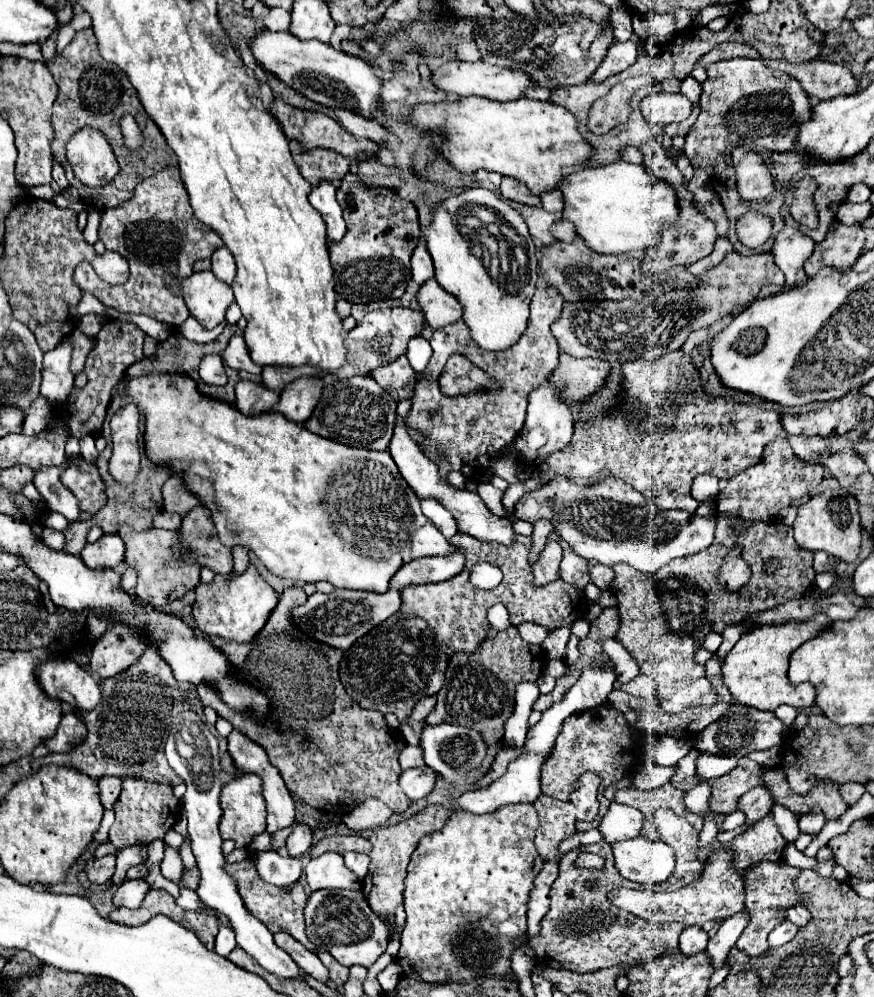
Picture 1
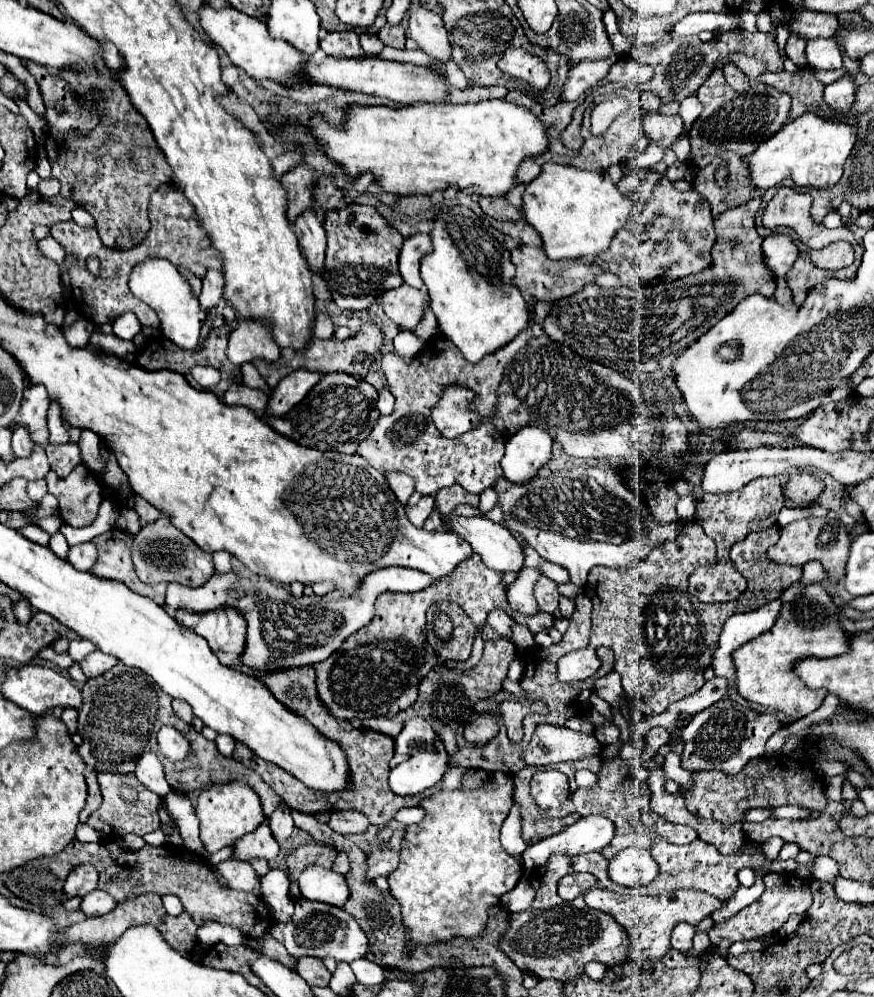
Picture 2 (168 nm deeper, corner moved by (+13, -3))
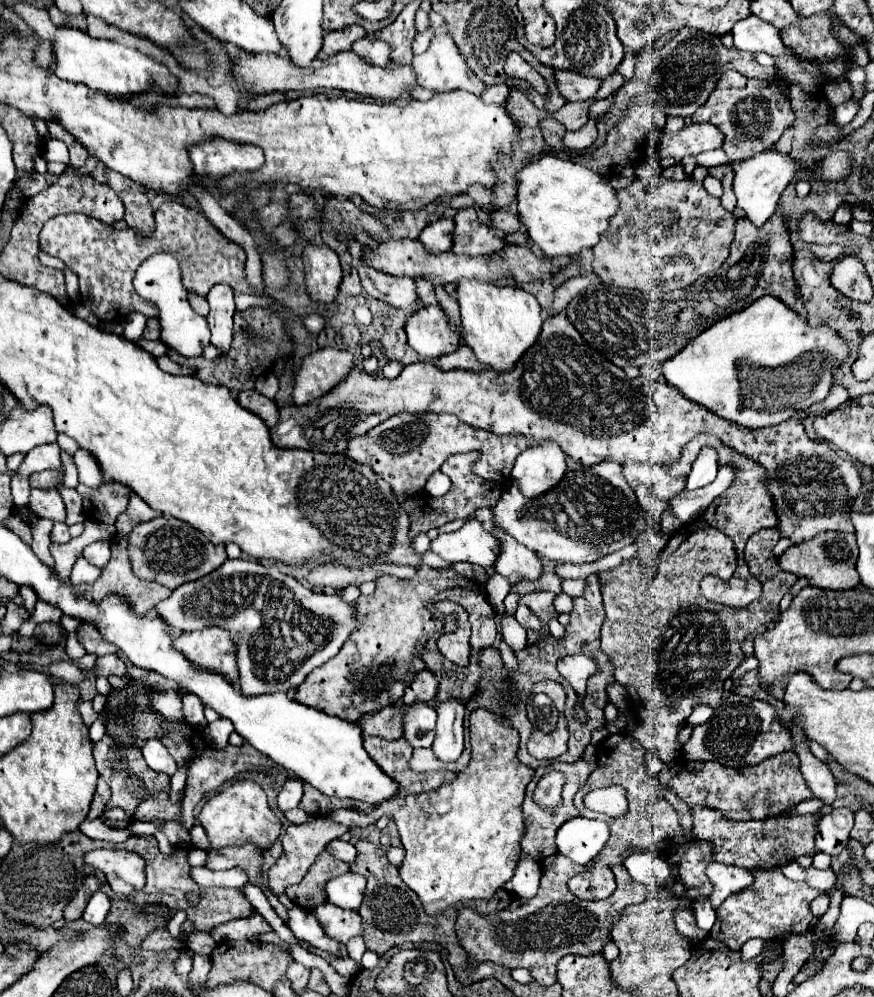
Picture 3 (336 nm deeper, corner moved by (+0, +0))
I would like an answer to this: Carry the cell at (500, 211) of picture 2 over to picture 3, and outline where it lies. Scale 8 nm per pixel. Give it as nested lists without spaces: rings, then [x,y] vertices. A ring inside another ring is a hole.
[[[496,210],[490,214],[490,228],[502,230],[504,234],[514,234],[520,228],[520,220],[510,210]]]

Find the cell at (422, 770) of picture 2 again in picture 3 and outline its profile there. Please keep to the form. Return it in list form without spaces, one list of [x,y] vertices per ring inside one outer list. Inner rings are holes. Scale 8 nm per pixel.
[[[458,698],[444,700],[436,704],[438,722],[436,722],[436,740],[432,744],[434,754],[444,762],[454,762],[464,750],[464,702]]]

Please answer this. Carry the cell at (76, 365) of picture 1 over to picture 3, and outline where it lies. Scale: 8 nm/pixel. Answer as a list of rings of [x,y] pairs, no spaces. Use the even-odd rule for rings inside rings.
[[[58,434],[58,440],[56,440],[56,442],[58,442],[60,450],[62,450],[62,452],[66,452],[68,456],[70,456],[70,454],[74,454],[74,452],[78,450],[78,444],[76,444],[70,436],[66,436],[66,434]]]

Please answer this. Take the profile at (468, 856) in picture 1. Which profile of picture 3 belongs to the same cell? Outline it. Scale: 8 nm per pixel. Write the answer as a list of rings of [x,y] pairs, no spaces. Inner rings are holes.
[[[474,710],[470,714],[470,742],[472,742],[472,758],[466,770],[456,774],[456,780],[450,784],[442,784],[436,790],[422,794],[408,794],[398,800],[381,803],[370,814],[357,809],[342,808],[328,815],[332,821],[343,824],[350,829],[364,828],[374,824],[383,814],[392,816],[398,826],[400,842],[404,846],[404,862],[400,866],[400,878],[408,888],[412,888],[426,914],[436,916],[446,908],[468,902],[474,898],[490,898],[498,888],[502,888],[516,870],[520,858],[520,840],[524,836],[524,788],[534,776],[534,770],[524,766],[518,760],[518,732],[512,726],[500,724],[490,712]]]

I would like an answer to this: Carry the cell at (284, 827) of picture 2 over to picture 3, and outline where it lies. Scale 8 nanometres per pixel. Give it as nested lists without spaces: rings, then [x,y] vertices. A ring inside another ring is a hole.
[[[288,778],[284,784],[282,784],[282,790],[278,794],[278,808],[282,812],[286,810],[292,810],[300,804],[300,798],[302,798],[302,786],[304,782],[300,778]]]

